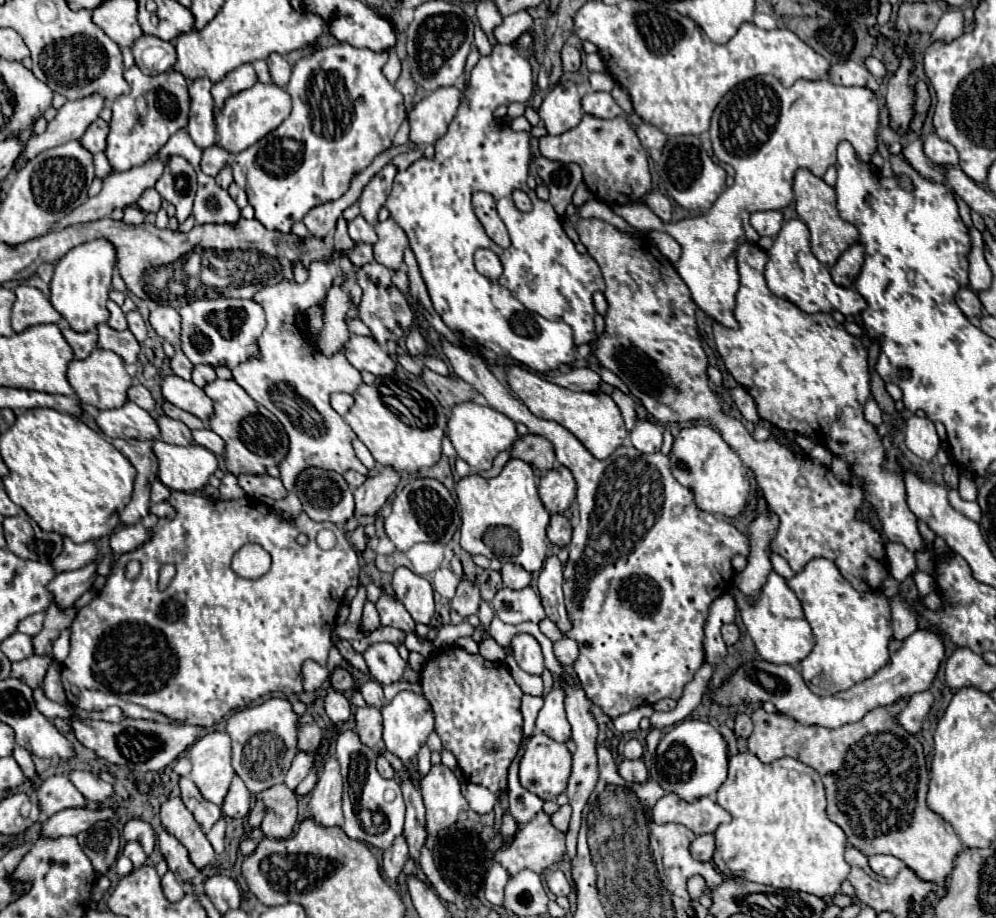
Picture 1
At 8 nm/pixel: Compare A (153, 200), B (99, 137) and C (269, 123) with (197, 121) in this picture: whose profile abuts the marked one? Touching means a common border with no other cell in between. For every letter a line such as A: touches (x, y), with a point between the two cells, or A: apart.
A: apart
B: apart
C: touches (215, 125)

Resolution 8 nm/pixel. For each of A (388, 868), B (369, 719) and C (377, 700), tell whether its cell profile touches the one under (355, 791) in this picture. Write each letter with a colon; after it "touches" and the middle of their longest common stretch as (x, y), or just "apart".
A: touches (393, 842)
B: touches (362, 742)
C: apart

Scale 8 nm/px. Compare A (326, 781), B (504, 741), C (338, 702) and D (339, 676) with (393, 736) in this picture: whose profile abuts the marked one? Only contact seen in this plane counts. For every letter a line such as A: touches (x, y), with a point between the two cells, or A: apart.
A: apart
B: touches (431, 709)
C: apart
D: apart

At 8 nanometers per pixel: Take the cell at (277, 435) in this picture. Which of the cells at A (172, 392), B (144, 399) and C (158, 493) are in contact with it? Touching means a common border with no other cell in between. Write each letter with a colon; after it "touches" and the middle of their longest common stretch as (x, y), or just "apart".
A: touches (212, 403)
B: apart
C: apart

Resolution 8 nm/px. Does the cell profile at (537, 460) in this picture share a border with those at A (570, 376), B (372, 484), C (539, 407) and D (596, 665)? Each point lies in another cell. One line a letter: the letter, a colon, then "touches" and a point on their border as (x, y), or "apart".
A: apart
B: apart
C: apart
D: touches (547, 440)

